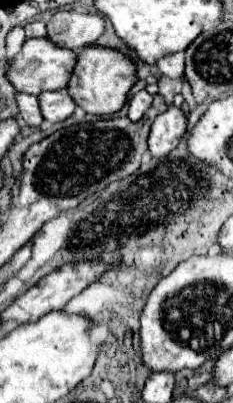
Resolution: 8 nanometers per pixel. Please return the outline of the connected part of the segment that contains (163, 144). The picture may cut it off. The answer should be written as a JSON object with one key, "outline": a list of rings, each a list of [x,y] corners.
{"outline":[[[170,105],[166,113],[160,113],[154,123],[148,137],[148,151],[152,157],[166,157],[176,145],[180,143],[182,135],[186,131],[186,117],[182,109]]]}

